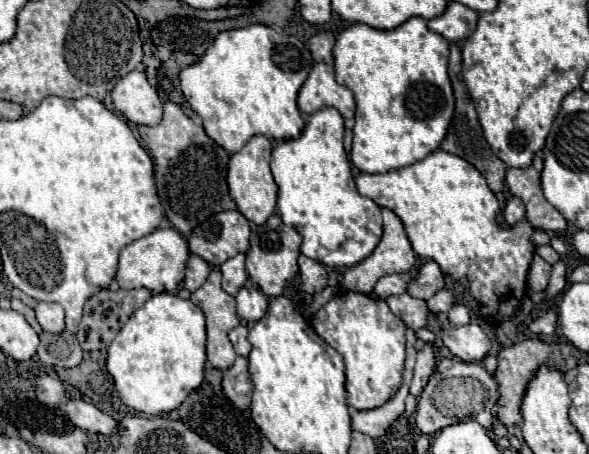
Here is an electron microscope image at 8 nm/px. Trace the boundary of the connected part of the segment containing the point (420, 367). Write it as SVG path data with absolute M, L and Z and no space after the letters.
M425 345L423 351L417 353L417 361L415 361L415 371L413 371L413 381L411 381L411 387L409 387L409 393L419 397L423 387L427 385L429 377L433 375L435 371L435 357L437 357L437 351L433 345Z

